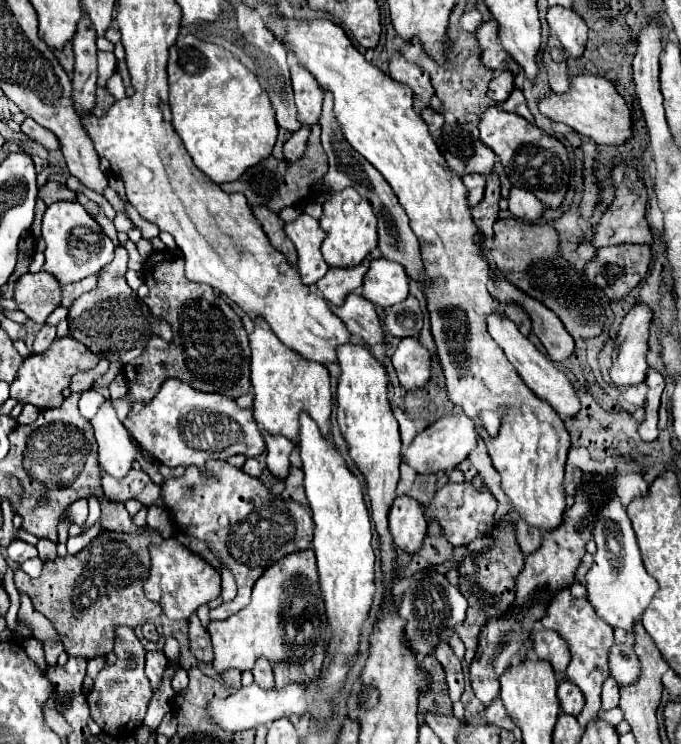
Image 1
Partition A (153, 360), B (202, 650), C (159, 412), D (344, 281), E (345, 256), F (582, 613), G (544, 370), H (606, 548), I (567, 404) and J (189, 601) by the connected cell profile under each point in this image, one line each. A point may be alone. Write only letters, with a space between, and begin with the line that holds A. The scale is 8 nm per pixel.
A
B
C
D
E
F
G I
H
J

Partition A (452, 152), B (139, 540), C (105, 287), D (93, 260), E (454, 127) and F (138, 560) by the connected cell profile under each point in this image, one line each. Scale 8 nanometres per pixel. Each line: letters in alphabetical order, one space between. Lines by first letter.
A E
B F
C
D

